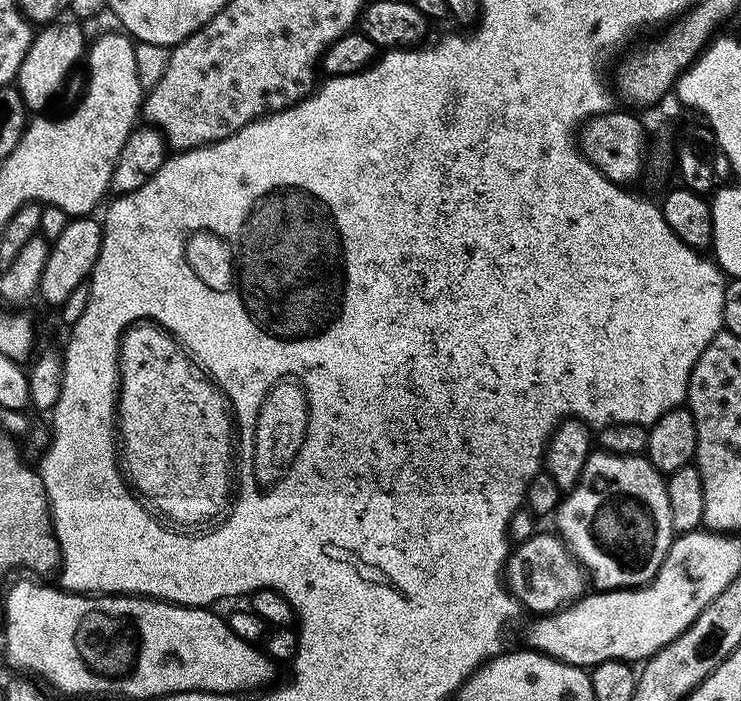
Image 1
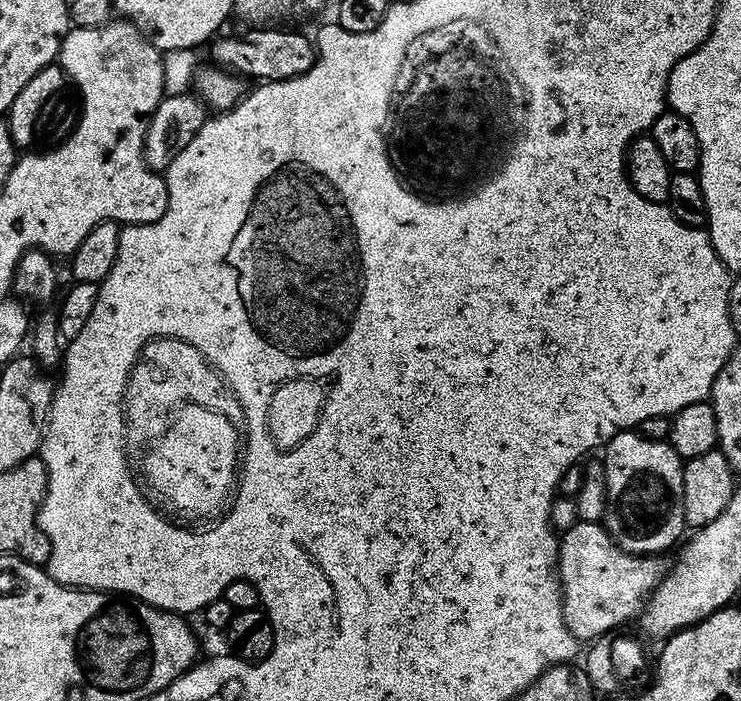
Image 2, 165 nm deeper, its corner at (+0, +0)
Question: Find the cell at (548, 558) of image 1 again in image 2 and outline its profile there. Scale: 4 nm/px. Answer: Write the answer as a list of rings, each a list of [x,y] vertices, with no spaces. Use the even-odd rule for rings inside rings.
[[[577,519],[576,524],[572,528],[566,529],[562,532],[562,535],[558,540],[558,551],[556,554],[556,575],[560,582],[560,601],[562,602],[562,614],[564,615],[564,621],[566,626],[570,630],[570,634],[577,642],[591,642],[597,640],[599,636],[604,636],[608,632],[619,629],[619,624],[624,624],[628,619],[635,617],[637,613],[643,609],[647,599],[651,596],[653,590],[660,584],[660,580],[664,577],[666,571],[666,564],[663,564],[659,555],[655,556],[635,556],[630,554],[626,550],[619,548],[614,541],[610,538],[610,534],[604,528],[603,523],[593,522],[590,520]]]

